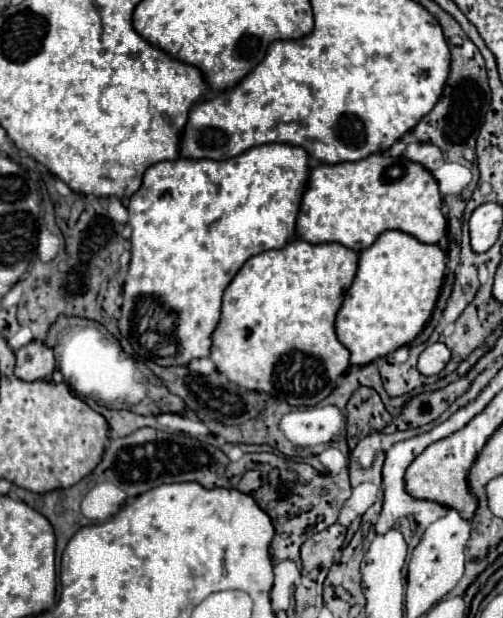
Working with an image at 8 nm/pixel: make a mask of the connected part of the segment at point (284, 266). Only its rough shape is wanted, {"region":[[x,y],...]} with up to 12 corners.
{"region":[[293,239],[227,285],[209,359],[321,403],[349,367],[335,315],[357,253]]}

